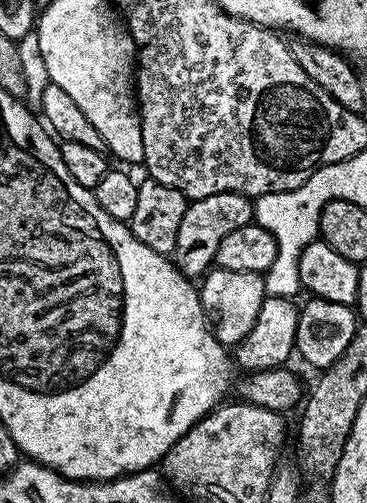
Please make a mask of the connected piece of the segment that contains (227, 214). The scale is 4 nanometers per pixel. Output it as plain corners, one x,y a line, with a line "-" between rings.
219,192
191,201
186,214
182,216
182,226
178,228
178,242
174,253
176,267
189,278
203,277
213,267
222,238
238,230
238,226
253,223
253,220
253,201
240,192

